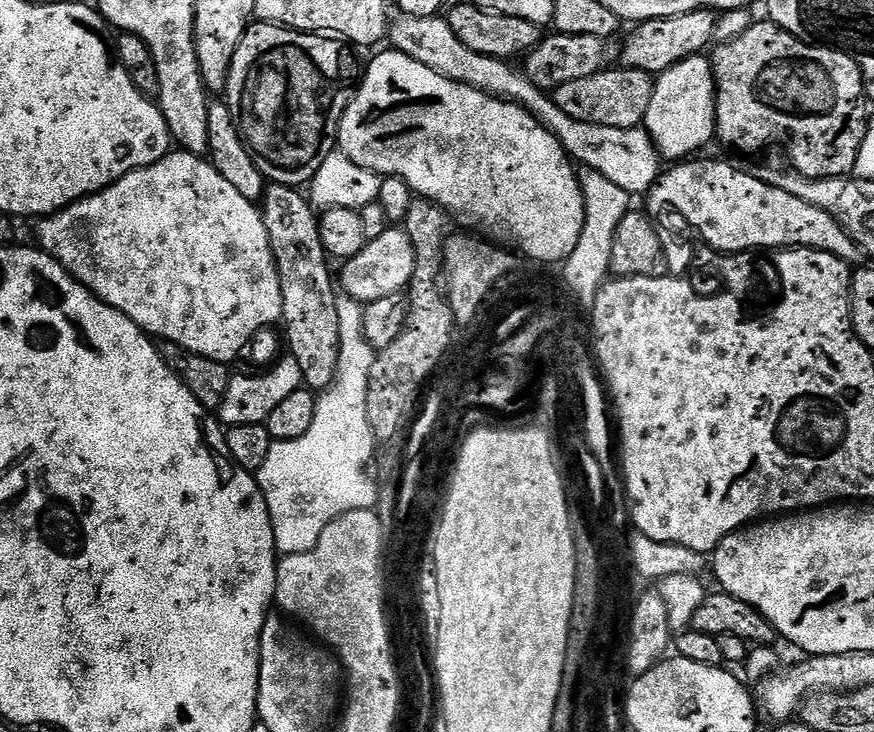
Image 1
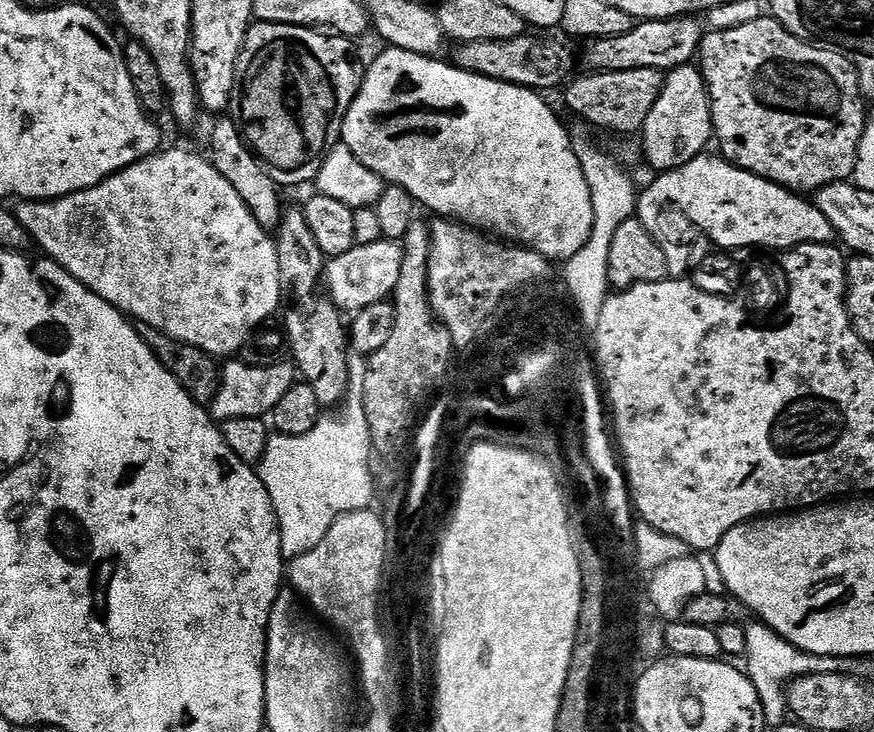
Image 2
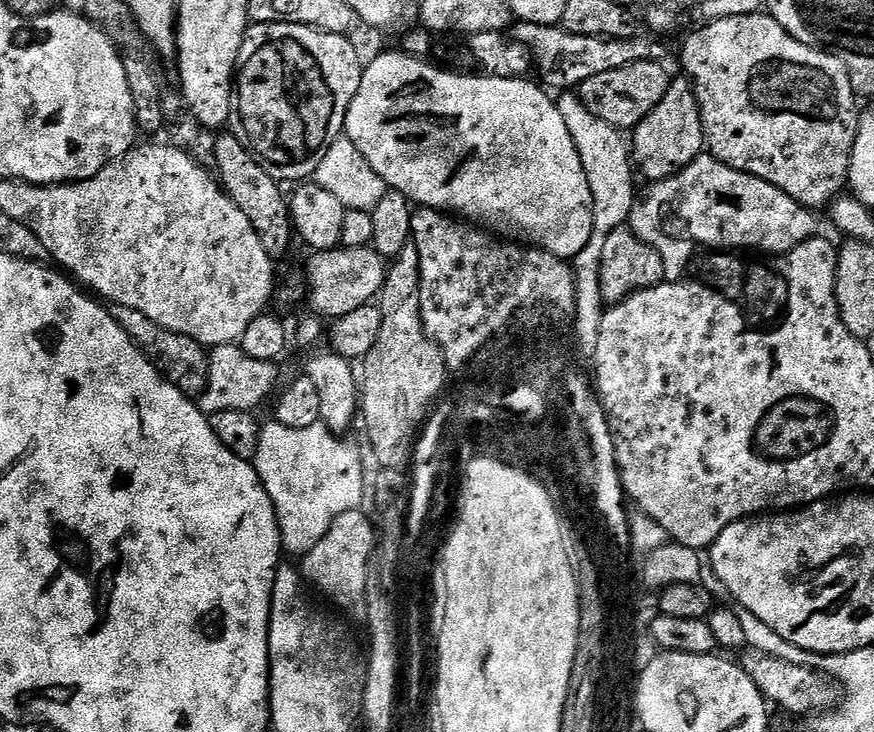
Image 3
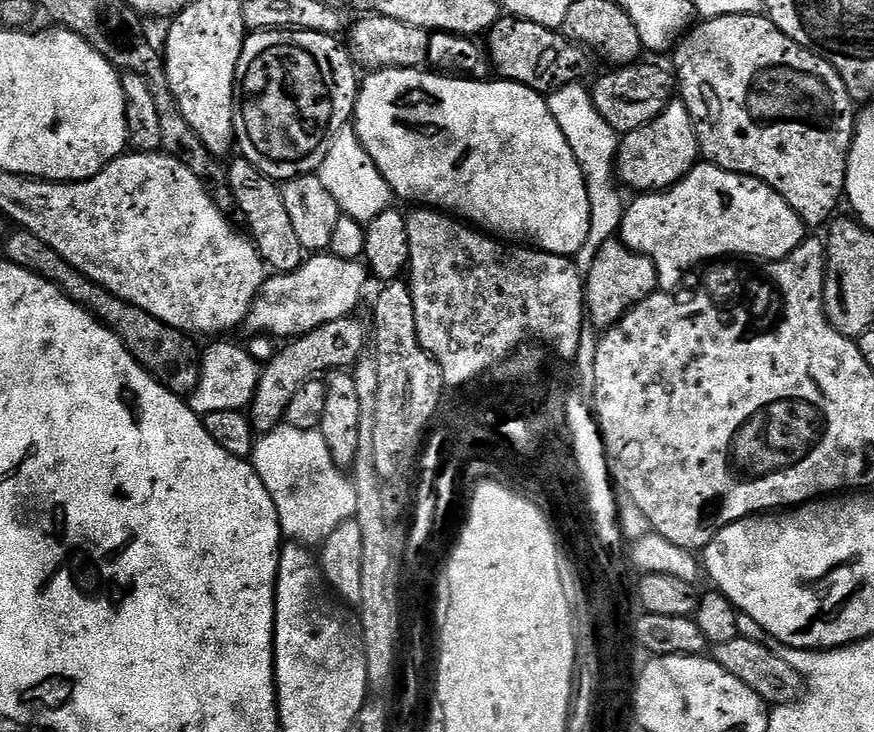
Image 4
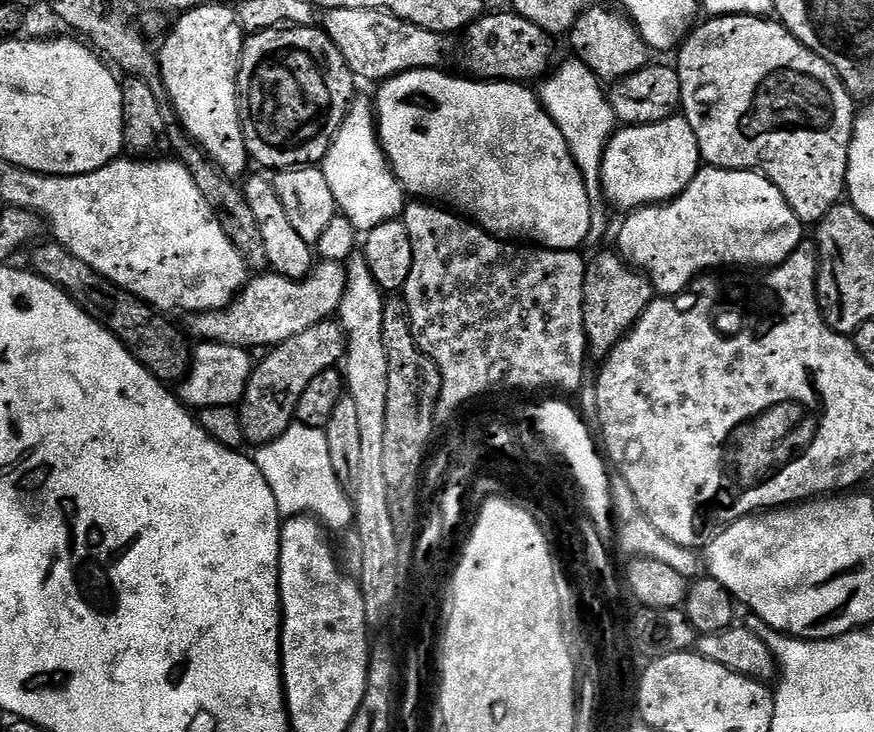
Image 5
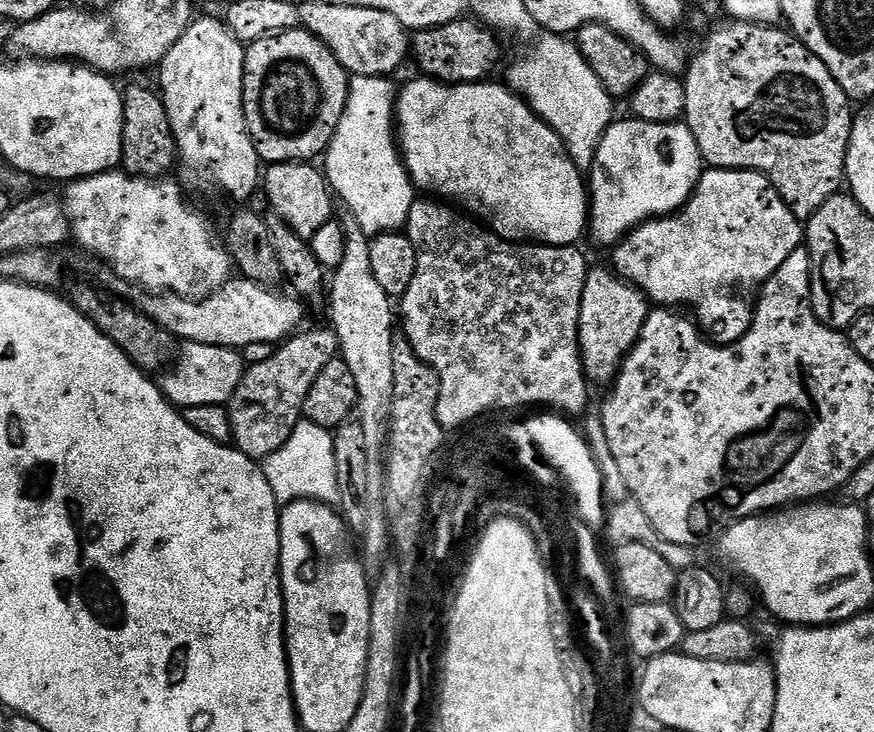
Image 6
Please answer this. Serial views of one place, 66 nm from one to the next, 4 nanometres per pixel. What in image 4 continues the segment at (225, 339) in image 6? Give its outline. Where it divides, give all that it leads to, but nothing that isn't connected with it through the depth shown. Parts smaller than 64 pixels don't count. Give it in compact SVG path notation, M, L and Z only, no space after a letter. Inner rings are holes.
M312 254L293 272L272 274L265 279L250 306L243 327L268 336L295 338L343 316L351 316L364 296L370 272L360 260L347 260L331 254Z

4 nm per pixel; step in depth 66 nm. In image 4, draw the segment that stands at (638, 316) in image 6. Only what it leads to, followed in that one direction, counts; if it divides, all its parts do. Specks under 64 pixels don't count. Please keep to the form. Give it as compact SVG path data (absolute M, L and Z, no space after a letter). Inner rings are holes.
M618 238L607 240L586 270L584 298L591 327L596 330L613 328L629 310L638 306L638 302L653 296L659 288L658 270L646 254L638 254Z

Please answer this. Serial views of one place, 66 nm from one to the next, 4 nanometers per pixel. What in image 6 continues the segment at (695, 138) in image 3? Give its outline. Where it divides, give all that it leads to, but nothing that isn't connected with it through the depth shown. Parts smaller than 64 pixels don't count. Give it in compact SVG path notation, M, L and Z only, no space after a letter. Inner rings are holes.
M635 118L627 119L617 119L606 130L592 163L590 236L592 232L592 240L596 244L615 246L639 224L679 212L692 199L692 192L698 186L706 168L704 159L700 157L698 142L694 142L694 134L689 130L687 123L655 124Z

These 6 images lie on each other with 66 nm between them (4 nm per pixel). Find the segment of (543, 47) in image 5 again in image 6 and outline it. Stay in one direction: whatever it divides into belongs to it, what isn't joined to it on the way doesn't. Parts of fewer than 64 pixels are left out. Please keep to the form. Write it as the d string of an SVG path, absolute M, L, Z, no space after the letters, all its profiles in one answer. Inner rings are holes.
M461 18L441 28L427 28L412 32L410 56L425 77L446 84L474 84L484 82L500 64L500 44L497 33L480 23L479 19Z

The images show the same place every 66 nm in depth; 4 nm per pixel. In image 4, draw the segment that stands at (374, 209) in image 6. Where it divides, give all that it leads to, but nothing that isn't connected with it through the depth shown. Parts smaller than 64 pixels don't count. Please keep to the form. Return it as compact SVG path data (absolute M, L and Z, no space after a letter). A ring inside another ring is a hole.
M355 127L343 128L338 138L334 138L334 146L330 154L326 154L318 169L318 175L322 186L326 186L330 194L334 194L334 202L338 202L340 211L345 216L367 222L378 218L378 214L382 214L382 210L386 210L393 203L392 187L388 185L386 178L382 178L378 166L360 144Z

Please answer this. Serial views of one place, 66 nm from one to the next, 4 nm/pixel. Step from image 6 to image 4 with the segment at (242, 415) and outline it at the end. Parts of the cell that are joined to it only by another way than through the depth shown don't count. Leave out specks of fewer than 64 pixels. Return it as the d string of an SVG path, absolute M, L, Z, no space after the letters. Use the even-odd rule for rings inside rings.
M355 315L343 316L310 330L305 336L289 339L285 343L288 345L268 365L263 365L258 390L250 405L250 419L257 433L272 432L284 424L286 408L306 382L317 379L321 374L348 370L359 364L365 355L364 347L370 344L370 328L356 319Z

